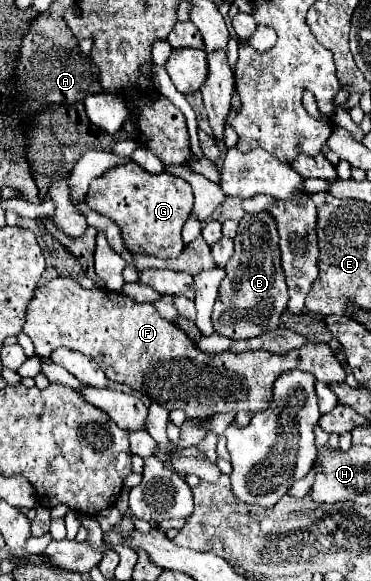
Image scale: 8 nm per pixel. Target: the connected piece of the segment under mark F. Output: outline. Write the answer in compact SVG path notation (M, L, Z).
M57 277L37 287L25 311L23 333L33 341L37 357L47 359L57 347L79 351L95 359L111 381L131 385L169 411L183 409L187 417L209 417L227 411L265 411L271 403L273 381L287 369L308 371L317 381L339 381L339 361L327 343L307 343L285 355L273 355L269 351L245 351L241 355L231 351L219 355L201 353L153 305L135 303L115 291L83 289L73 277Z

